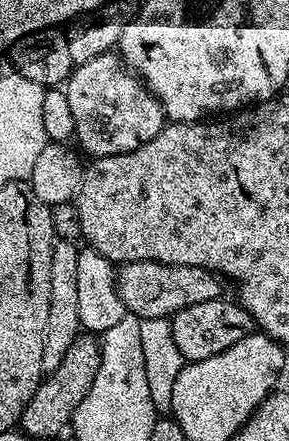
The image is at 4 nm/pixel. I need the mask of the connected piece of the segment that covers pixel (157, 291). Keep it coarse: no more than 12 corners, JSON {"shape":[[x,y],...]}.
{"shape":[[127,261],[117,269],[125,312],[172,319],[222,296],[203,267]]}

